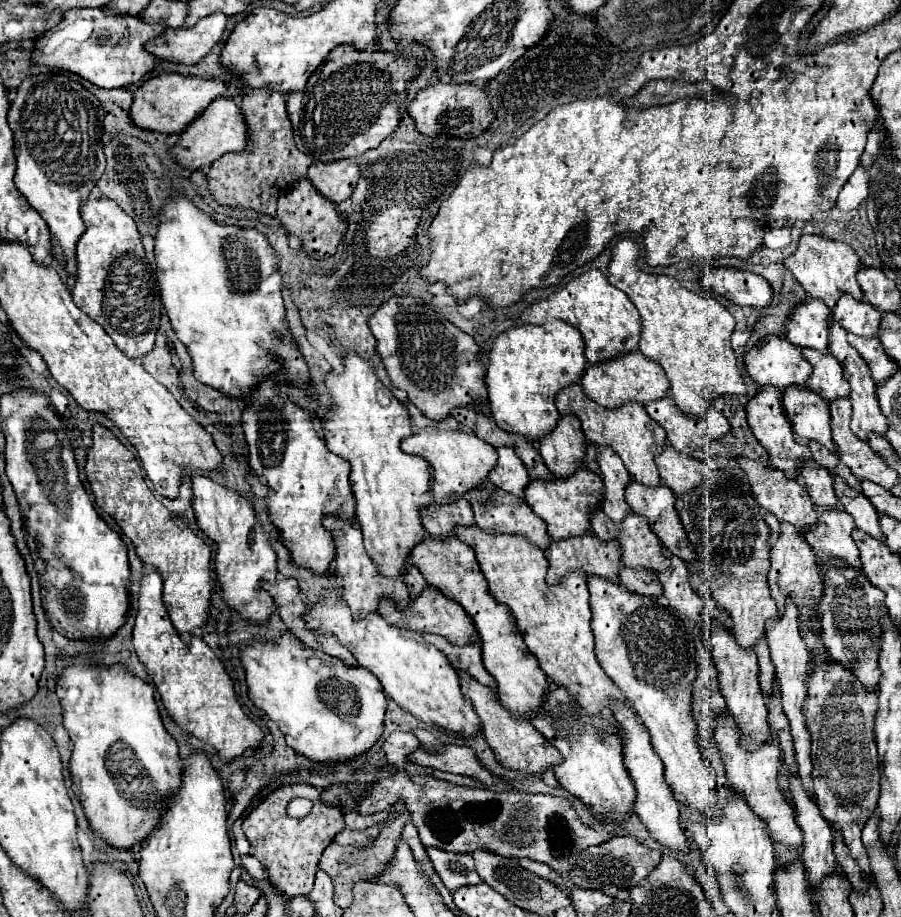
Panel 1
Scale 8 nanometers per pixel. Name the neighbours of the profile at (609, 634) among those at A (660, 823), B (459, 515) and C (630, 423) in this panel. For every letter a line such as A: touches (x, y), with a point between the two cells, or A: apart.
A: touches (658, 756)
B: apart
C: apart

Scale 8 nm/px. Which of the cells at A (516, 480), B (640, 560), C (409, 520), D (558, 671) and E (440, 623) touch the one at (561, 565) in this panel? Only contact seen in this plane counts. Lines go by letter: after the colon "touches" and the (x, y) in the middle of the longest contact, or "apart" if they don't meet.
A: apart
B: touches (611, 539)
C: apart
D: touches (564, 578)
E: apart

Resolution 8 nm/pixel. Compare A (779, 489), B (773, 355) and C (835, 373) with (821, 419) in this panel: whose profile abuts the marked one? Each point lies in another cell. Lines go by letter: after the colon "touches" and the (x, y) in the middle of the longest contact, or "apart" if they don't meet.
A: apart
B: touches (794, 386)
C: touches (817, 394)

